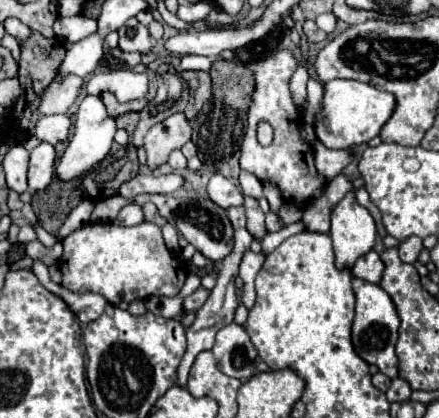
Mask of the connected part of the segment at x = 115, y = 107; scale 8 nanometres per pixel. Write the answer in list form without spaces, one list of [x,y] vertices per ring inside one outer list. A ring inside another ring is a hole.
[[[109,91],[101,93],[101,101],[105,103],[105,109],[109,111],[109,115],[113,115],[113,119],[119,117],[119,115],[123,115],[123,113],[129,113],[129,111],[141,111],[141,109],[143,109],[143,107],[139,107],[139,99],[129,101],[129,103],[119,103],[117,97],[115,97],[113,93],[109,93]]]

